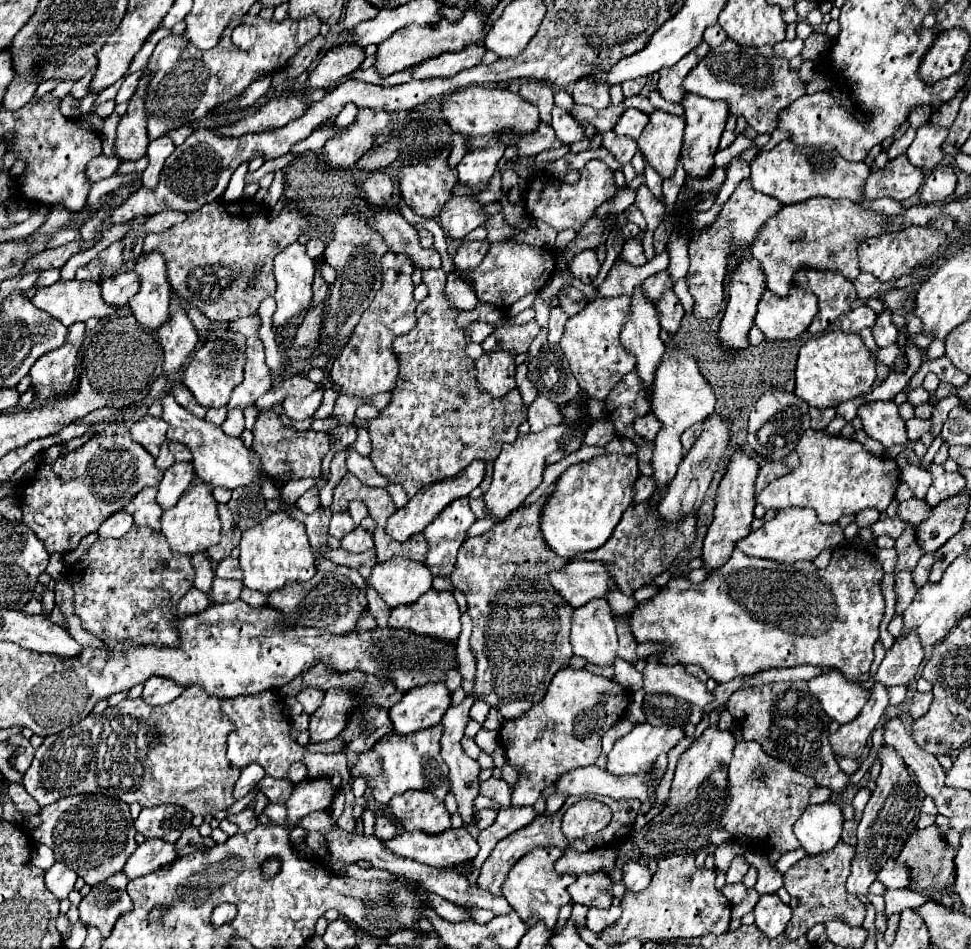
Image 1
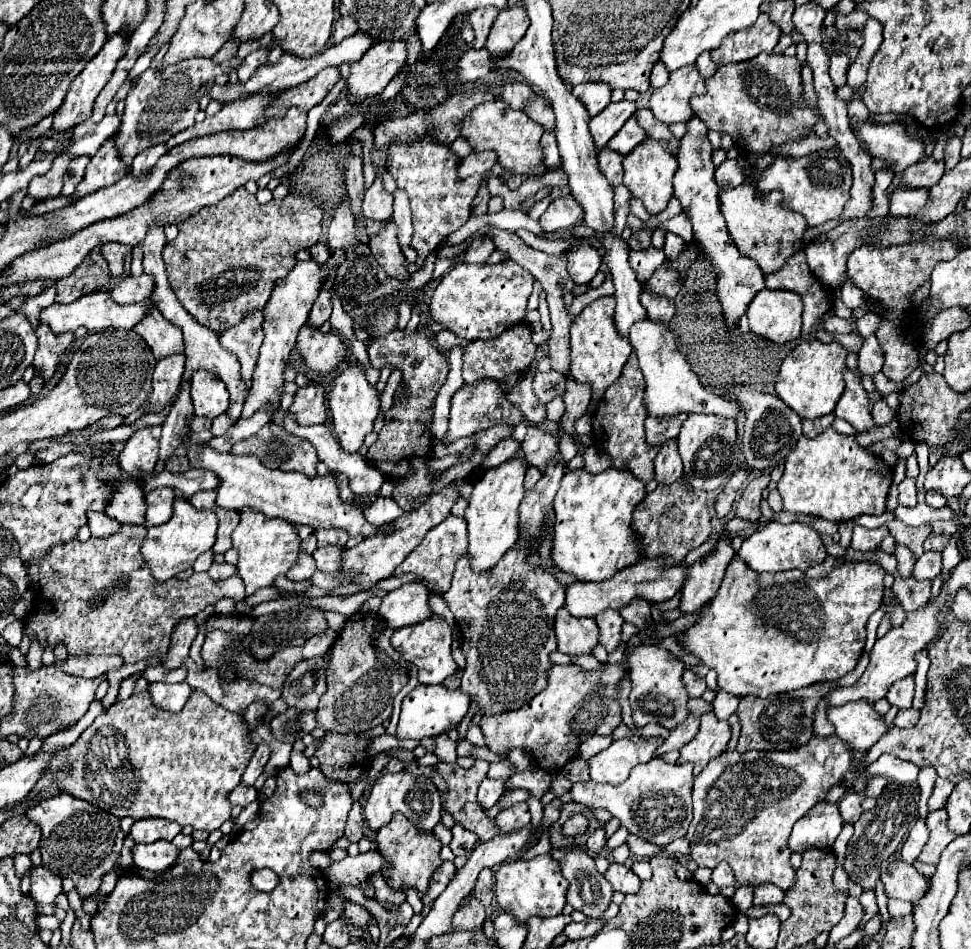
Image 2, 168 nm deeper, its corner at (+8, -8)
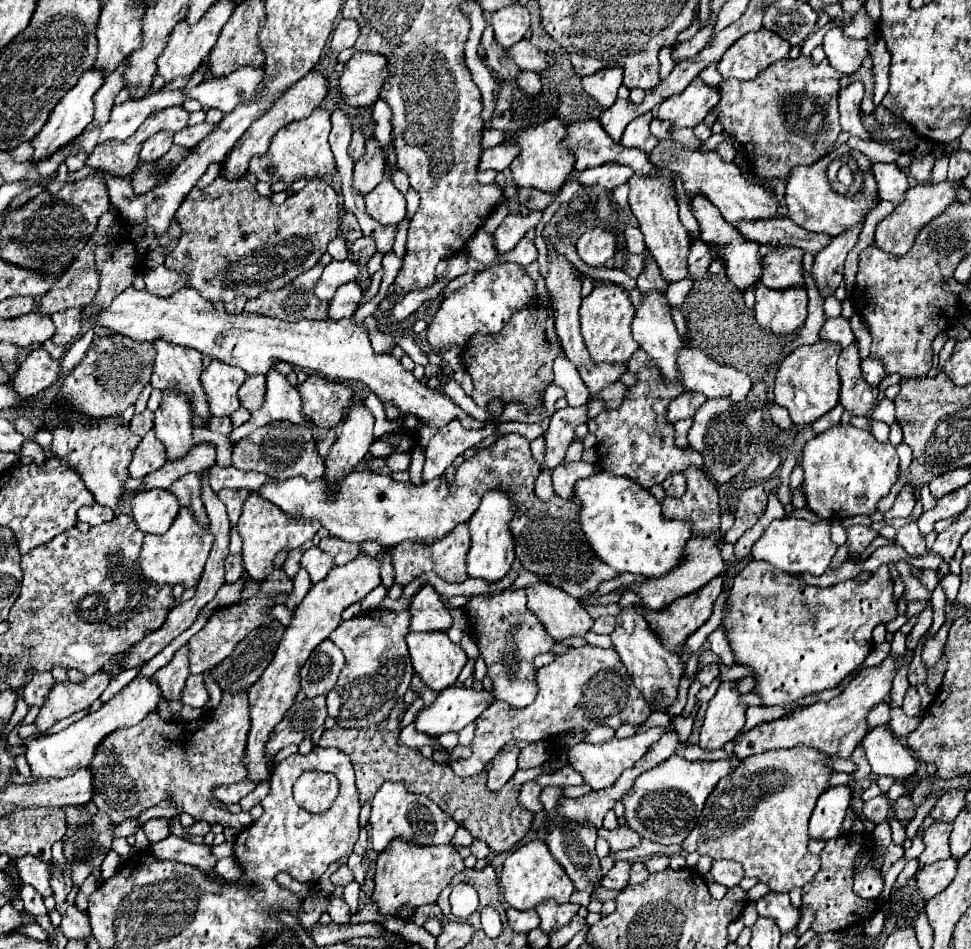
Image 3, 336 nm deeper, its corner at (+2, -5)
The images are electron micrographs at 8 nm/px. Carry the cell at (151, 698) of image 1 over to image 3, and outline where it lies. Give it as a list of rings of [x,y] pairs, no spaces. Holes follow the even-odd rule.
[[[189,676],[187,678],[187,686],[183,690],[183,698],[181,704],[189,704],[193,708],[201,708],[207,702],[209,694],[203,686],[203,676]]]

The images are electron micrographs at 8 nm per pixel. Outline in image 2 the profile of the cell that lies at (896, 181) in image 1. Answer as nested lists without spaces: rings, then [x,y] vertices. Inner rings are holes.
[[[927,157],[927,159],[911,165],[909,169],[905,169],[901,173],[901,179],[907,187],[929,189],[929,187],[937,185],[937,181],[943,177],[943,173],[945,173],[945,161],[937,161],[933,157]]]

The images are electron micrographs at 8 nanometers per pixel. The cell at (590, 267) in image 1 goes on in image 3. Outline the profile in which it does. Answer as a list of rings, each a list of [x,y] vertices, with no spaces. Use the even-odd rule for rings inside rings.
[[[591,228],[577,240],[577,254],[587,266],[605,266],[615,256],[615,236],[603,228]]]

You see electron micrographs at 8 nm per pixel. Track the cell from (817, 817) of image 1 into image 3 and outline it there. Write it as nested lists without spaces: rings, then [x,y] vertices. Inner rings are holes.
[[[849,784],[827,788],[819,796],[817,806],[811,814],[809,838],[813,840],[839,838],[839,834],[843,834],[843,820],[845,820],[849,802],[851,802]]]

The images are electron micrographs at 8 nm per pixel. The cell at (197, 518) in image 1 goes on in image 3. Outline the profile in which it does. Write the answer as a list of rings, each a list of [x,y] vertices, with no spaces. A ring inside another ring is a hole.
[[[181,508],[175,522],[165,534],[161,536],[145,534],[139,562],[141,562],[141,568],[147,580],[153,580],[157,584],[171,584],[171,586],[181,582],[187,588],[191,588],[199,582],[203,574],[203,566],[205,566],[211,546],[213,546],[213,534],[209,532],[209,528],[199,526],[199,522],[191,518],[191,510]]]

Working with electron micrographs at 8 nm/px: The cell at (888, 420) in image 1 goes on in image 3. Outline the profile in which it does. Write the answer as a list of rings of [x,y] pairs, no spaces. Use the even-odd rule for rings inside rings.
[[[853,342],[851,346],[841,350],[839,364],[837,364],[839,376],[841,376],[839,402],[853,416],[867,416],[875,404],[865,404],[861,398],[876,398],[877,390],[867,386],[867,382],[863,382],[859,364],[861,364],[861,358],[857,350],[857,342]]]

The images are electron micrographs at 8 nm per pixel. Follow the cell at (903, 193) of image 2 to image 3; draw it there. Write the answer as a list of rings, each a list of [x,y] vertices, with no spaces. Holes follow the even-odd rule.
[[[875,164],[873,166],[873,174],[879,186],[879,196],[881,200],[887,200],[895,206],[899,206],[899,202],[903,202],[909,184],[907,184],[907,176],[905,172],[901,172],[897,168],[897,164]]]

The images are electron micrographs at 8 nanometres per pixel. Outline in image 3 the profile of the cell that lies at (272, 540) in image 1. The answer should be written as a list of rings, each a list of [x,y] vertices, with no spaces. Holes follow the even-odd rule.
[[[251,492],[243,504],[243,514],[237,524],[237,530],[243,538],[243,566],[245,566],[247,574],[253,580],[263,582],[263,578],[267,578],[267,574],[271,574],[271,570],[275,570],[273,560],[279,552],[283,552],[283,550],[293,552],[295,548],[301,548],[307,540],[311,540],[317,534],[319,528],[321,528],[321,524],[317,520],[289,518],[277,506],[271,506],[271,502],[263,500],[263,498],[259,498],[259,494]]]

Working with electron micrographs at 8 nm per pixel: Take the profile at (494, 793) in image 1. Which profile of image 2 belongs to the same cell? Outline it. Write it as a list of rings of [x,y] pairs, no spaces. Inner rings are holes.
[[[485,777],[481,787],[479,787],[479,793],[477,793],[479,805],[485,807],[485,809],[491,809],[499,801],[499,797],[503,795],[503,787],[505,787],[503,779],[489,779],[489,777]]]

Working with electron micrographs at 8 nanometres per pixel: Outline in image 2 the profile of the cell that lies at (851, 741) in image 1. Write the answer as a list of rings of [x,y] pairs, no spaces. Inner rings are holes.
[[[813,737],[805,747],[791,751],[725,751],[711,759],[709,765],[695,777],[693,785],[693,821],[685,839],[691,845],[689,857],[699,867],[713,869],[717,863],[727,861],[737,877],[739,885],[757,887],[761,883],[773,883],[781,891],[795,885],[795,869],[789,863],[791,849],[787,845],[791,829],[815,803],[823,801],[827,791],[843,779],[851,767],[851,753],[841,745],[841,739]]]

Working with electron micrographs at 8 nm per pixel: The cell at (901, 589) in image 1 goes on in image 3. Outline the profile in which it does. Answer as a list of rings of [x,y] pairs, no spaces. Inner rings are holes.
[[[907,524],[907,526],[899,528],[897,530],[897,536],[895,536],[895,542],[899,546],[903,546],[909,556],[921,556],[921,554],[927,552],[925,538],[917,530],[917,524]]]

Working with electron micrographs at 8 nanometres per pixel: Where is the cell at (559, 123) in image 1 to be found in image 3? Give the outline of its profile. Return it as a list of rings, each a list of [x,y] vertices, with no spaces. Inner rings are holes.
[[[521,72],[519,74],[519,88],[525,92],[525,94],[539,94],[541,90],[541,78],[537,72]]]

